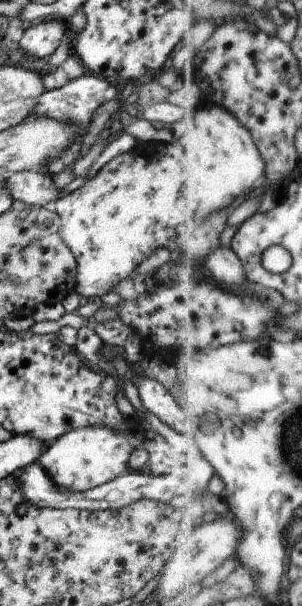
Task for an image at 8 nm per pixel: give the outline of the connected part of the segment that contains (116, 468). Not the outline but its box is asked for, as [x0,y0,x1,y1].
[36,426,143,491]

